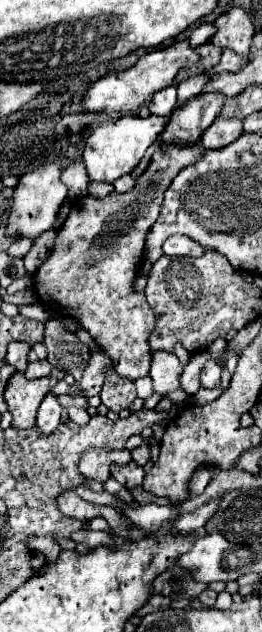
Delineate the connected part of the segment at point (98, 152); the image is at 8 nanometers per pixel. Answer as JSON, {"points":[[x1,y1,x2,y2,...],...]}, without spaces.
{"points":[[122,116,114,122,104,122,86,140,84,148,84,164,88,168,90,180,98,182,114,182,122,174,130,174,136,164,142,160,146,150,156,142,156,138,162,134,162,128,166,128,168,118,160,116]]}

